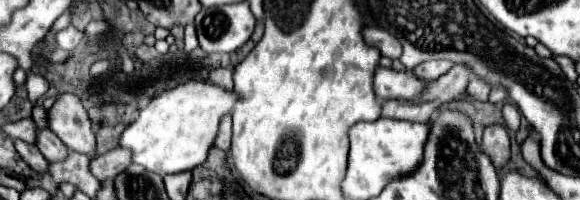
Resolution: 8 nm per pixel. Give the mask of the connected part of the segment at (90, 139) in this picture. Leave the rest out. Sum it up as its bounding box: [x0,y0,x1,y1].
[48,94,96,160]

